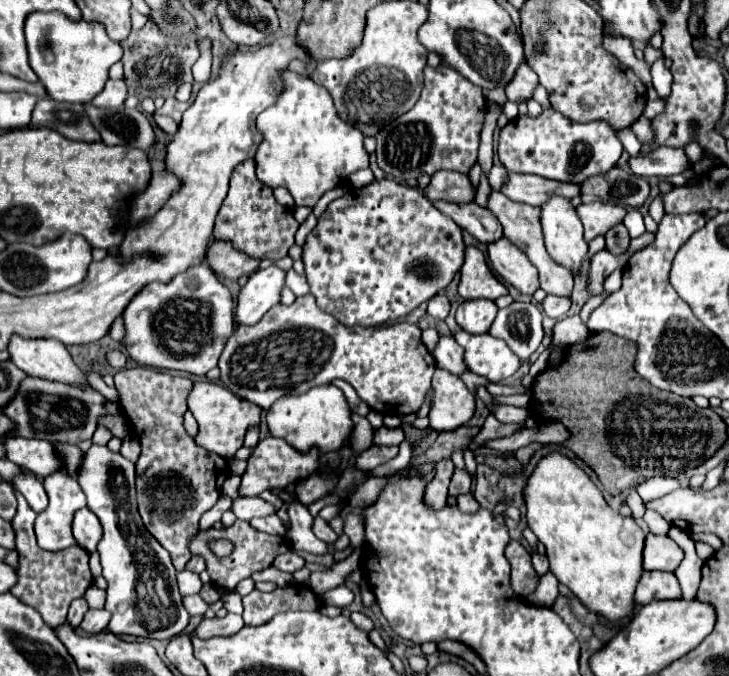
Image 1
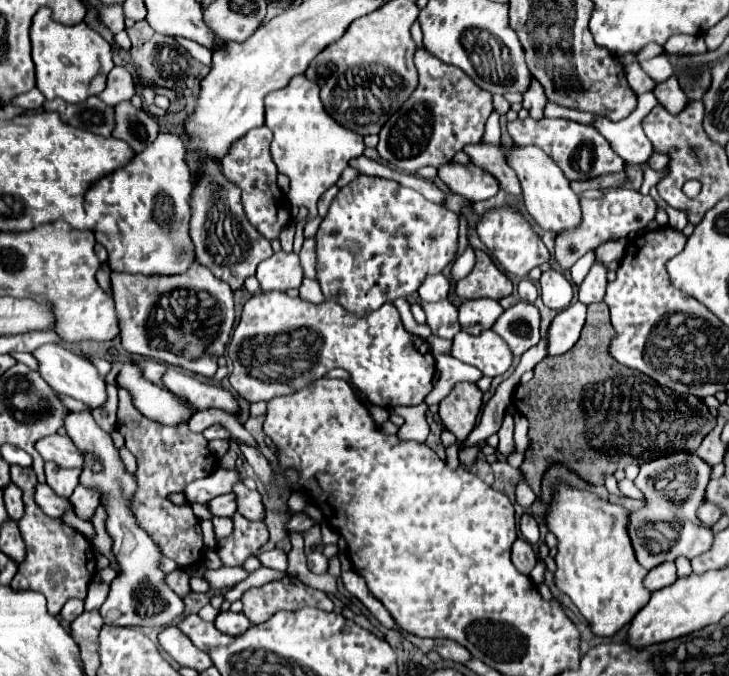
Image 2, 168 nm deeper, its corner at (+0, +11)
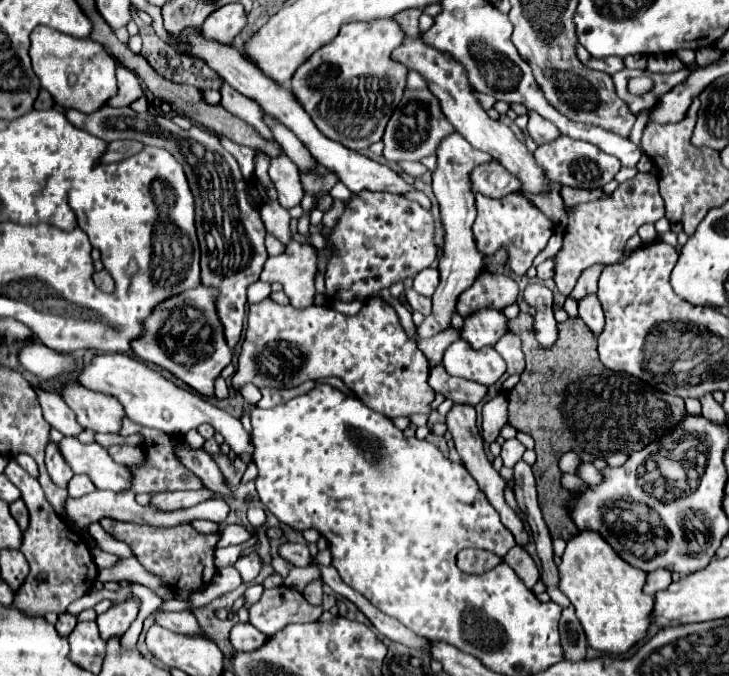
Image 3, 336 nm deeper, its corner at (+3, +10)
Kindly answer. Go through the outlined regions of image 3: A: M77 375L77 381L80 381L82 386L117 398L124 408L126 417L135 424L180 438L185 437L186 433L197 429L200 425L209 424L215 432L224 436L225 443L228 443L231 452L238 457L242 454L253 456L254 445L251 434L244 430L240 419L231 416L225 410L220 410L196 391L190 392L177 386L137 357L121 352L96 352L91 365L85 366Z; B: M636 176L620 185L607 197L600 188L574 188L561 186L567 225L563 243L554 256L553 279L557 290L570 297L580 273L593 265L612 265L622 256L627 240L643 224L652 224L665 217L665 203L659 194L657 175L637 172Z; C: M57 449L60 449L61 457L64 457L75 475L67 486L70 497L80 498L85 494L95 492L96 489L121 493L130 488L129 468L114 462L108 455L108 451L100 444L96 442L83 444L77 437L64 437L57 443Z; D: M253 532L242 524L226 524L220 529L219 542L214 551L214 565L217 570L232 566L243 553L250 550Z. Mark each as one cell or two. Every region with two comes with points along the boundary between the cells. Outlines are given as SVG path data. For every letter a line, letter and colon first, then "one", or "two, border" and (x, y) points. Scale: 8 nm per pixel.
A: one
B: two, border (603, 196), (584, 201), (566, 206)
C: two, border (75, 475), (87, 475), (97, 488)
D: two, border (251, 541), (246, 540), (239, 544), (217, 547)

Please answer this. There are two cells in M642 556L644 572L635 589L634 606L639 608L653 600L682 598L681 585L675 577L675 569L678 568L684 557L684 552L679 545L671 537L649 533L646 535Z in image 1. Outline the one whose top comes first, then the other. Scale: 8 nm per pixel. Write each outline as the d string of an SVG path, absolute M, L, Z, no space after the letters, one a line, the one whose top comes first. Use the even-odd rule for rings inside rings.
M649 533L643 549L644 571L664 571L675 573L681 564L684 552L671 537Z
M644 571L635 589L634 606L643 606L653 600L682 598L681 585L675 573L664 571Z

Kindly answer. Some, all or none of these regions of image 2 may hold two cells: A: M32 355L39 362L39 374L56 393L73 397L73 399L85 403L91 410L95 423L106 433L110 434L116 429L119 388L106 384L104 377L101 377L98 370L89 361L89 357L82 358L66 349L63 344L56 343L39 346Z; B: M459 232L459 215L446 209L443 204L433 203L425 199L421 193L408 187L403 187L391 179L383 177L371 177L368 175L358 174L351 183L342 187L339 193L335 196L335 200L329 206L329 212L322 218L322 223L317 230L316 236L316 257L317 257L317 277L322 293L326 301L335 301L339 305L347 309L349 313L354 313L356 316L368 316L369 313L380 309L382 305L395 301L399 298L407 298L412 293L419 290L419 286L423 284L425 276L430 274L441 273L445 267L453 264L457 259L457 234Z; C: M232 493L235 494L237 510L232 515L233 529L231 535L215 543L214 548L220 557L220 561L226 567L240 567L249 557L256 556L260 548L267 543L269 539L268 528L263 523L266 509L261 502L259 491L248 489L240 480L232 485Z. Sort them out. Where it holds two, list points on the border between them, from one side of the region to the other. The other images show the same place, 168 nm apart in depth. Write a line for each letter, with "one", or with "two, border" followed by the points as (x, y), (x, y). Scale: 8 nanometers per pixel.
A: two, border (106, 384), (104, 386), (106, 400), (100, 406), (91, 410)
B: one
C: two, border (236, 512), (249, 520), (262, 520)

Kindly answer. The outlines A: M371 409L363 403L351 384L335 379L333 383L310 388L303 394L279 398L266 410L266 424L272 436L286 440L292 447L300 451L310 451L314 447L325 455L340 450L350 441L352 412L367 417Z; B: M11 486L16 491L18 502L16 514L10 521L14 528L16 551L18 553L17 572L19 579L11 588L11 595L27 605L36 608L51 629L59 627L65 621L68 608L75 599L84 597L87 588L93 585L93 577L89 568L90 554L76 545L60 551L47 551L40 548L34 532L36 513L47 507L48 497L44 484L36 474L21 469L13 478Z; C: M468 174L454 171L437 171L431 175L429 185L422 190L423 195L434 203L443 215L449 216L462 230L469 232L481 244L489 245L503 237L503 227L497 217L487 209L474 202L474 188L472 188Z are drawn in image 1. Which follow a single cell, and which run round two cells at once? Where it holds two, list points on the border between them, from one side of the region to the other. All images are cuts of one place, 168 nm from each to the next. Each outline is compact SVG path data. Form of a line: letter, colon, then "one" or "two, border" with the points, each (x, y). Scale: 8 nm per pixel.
A: two, border (331, 383), (342, 392), (348, 407), (352, 411)
B: two, border (16, 493), (18, 492), (36, 512)
C: two, border (473, 201), (456, 203), (446, 200), (435, 200), (433, 202)

